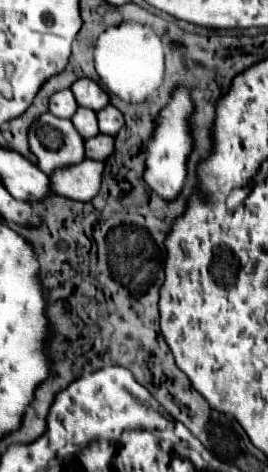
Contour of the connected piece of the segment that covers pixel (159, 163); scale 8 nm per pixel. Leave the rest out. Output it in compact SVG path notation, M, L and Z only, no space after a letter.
M181 87L175 89L173 101L161 111L157 131L153 133L153 139L149 139L147 143L147 169L143 173L143 179L163 199L175 199L183 187L183 179L187 173L185 163L191 151L191 135L189 135L189 123L187 123L191 111L193 111L193 103L189 99L189 93Z

